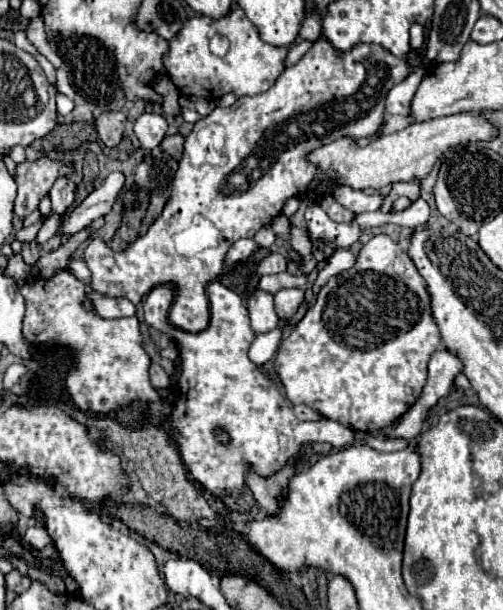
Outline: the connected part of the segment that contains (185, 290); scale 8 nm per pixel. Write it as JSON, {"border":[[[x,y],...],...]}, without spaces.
{"border":[[[318,39],[296,65],[282,71],[268,91],[240,97],[230,107],[216,107],[210,115],[202,117],[186,137],[184,155],[172,181],[172,195],[146,235],[138,237],[126,251],[112,251],[102,239],[90,241],[86,247],[86,265],[92,271],[92,289],[106,297],[126,297],[136,305],[150,289],[172,283],[176,297],[169,310],[169,321],[190,333],[206,329],[210,323],[206,285],[222,273],[224,255],[230,245],[242,237],[254,237],[260,227],[270,225],[282,213],[290,197],[300,197],[306,191],[316,175],[316,167],[306,161],[306,153],[342,135],[352,139],[372,137],[382,125],[386,93],[404,81],[408,73],[408,61],[386,53],[380,45],[362,43],[342,53],[326,39]]]}

